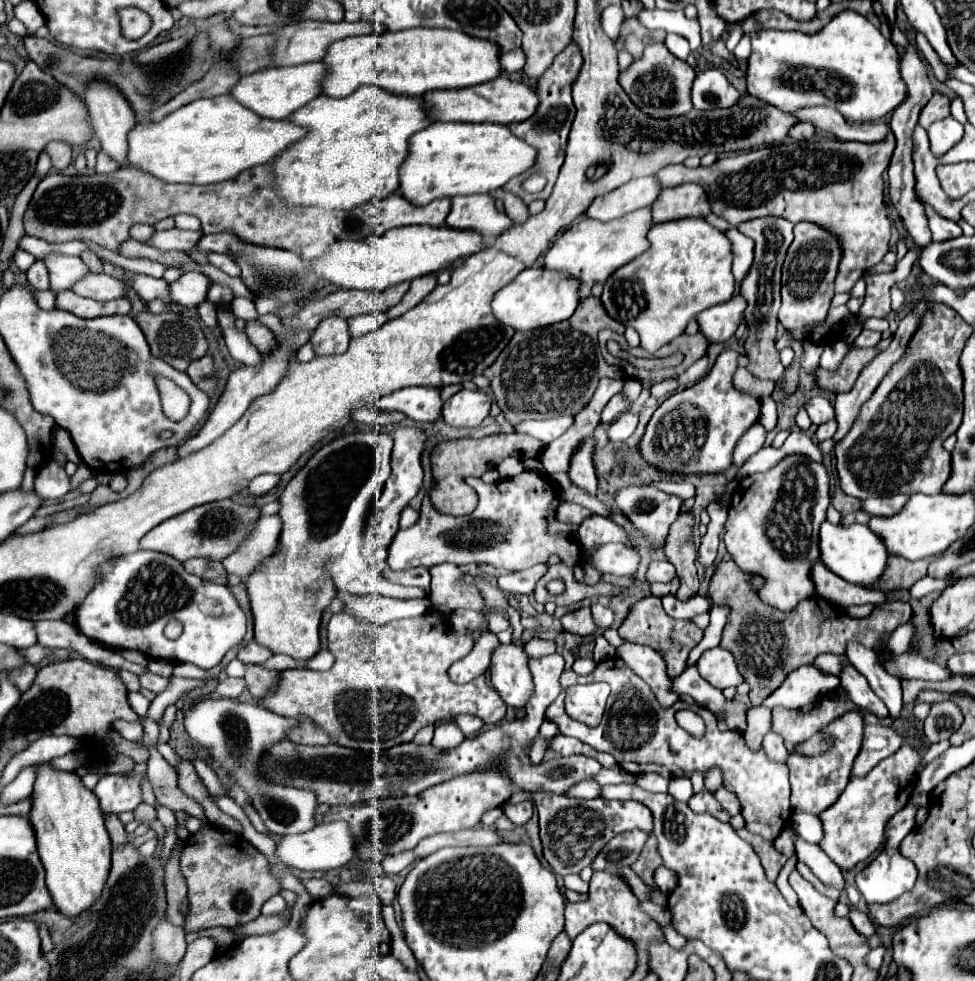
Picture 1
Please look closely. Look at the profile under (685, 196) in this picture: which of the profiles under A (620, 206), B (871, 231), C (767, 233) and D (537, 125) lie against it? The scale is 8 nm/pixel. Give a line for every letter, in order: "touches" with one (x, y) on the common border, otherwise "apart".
A: touches (657, 197)
B: touches (697, 184)
C: apart
D: apart

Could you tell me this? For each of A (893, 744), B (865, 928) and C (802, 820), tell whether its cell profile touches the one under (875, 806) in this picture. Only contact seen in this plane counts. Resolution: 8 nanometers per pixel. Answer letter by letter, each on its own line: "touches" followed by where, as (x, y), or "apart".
A: touches (879, 762)
B: apart
C: touches (822, 828)

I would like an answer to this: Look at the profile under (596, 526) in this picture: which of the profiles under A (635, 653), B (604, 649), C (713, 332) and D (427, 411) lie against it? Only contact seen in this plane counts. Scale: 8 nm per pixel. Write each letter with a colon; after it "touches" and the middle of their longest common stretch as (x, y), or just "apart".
A: apart
B: apart
C: apart
D: apart

